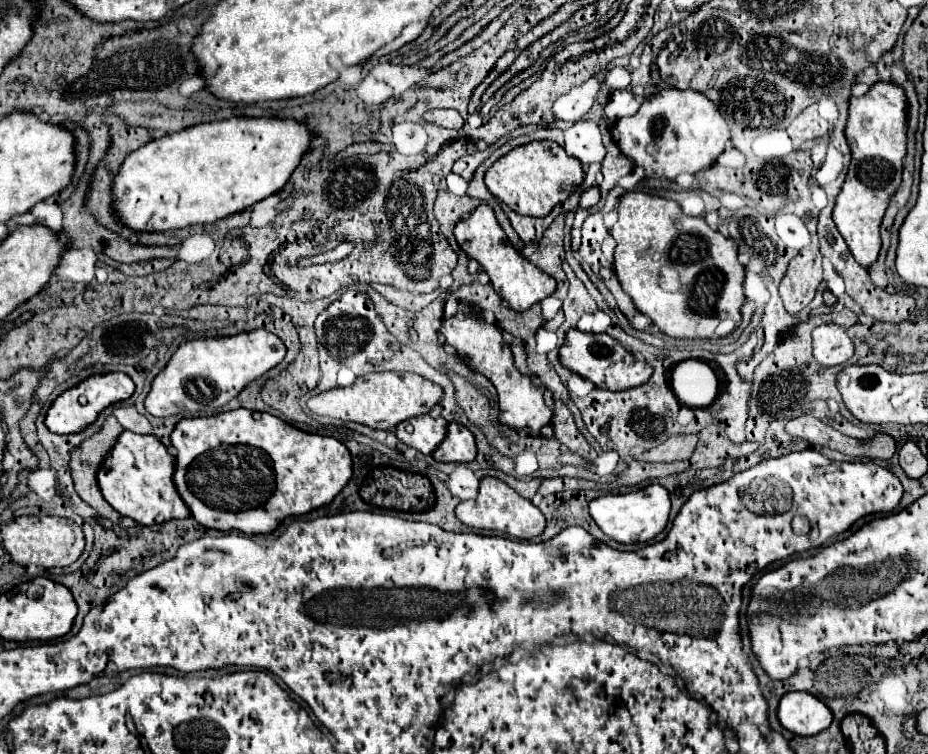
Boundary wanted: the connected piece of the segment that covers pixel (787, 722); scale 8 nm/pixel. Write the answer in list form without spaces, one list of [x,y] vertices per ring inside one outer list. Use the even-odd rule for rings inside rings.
[[[792,691],[778,703],[778,721],[794,735],[816,735],[832,723],[830,709],[810,693]]]

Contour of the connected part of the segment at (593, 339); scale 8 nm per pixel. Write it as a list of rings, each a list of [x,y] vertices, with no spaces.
[[[570,329],[564,337],[564,343],[562,343],[558,355],[560,355],[560,363],[566,369],[578,373],[584,379],[590,379],[600,389],[622,391],[622,389],[640,387],[652,375],[652,367],[648,363],[638,361],[632,353],[628,353],[616,339],[612,339],[606,333],[594,335],[594,333],[582,333],[578,329]]]

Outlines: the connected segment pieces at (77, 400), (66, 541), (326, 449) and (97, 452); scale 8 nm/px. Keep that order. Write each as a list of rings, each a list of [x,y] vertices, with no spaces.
[[[110,371],[110,373],[98,373],[98,375],[90,375],[88,379],[80,381],[76,387],[72,389],[66,389],[64,393],[60,393],[50,409],[46,411],[46,419],[44,419],[44,425],[52,431],[52,433],[58,433],[58,435],[68,435],[68,433],[78,433],[82,431],[84,427],[88,427],[92,421],[96,421],[98,413],[116,403],[116,401],[122,401],[122,399],[128,399],[130,395],[134,393],[134,383],[132,379],[126,375],[126,373],[120,373],[120,371]]]
[[[22,515],[16,517],[12,523],[2,525],[2,543],[4,549],[10,553],[12,561],[18,565],[42,565],[46,569],[68,567],[84,551],[84,533],[72,519],[66,521],[52,515]]]
[[[242,407],[212,417],[180,419],[174,425],[170,441],[176,449],[174,487],[178,495],[198,523],[216,531],[268,535],[286,517],[304,515],[330,503],[352,477],[350,451],[338,439],[304,433],[270,413],[258,413]]]
[[[108,415],[102,429],[90,439],[82,441],[78,447],[74,447],[70,453],[70,473],[74,479],[76,493],[82,501],[86,501],[92,509],[96,509],[102,517],[110,519],[112,523],[120,523],[120,515],[110,507],[110,503],[106,503],[106,499],[102,499],[96,481],[96,471],[100,469],[100,463],[114,445],[114,439],[122,431],[122,425],[118,425],[116,419]]]

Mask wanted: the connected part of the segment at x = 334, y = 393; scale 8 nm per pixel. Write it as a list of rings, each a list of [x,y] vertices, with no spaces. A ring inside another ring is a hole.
[[[370,373],[358,377],[348,387],[336,387],[324,393],[318,393],[308,399],[308,409],[316,415],[344,419],[344,421],[356,421],[374,429],[392,429],[404,419],[418,417],[430,413],[430,409],[440,401],[442,387],[436,383],[430,383],[428,379],[422,379],[414,373]]]

